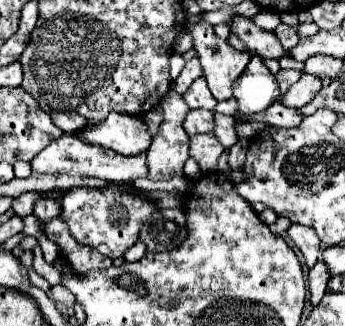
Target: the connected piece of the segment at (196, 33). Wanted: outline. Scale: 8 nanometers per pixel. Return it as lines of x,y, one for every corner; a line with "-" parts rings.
206,21
188,25
188,33
194,39
194,49
204,69
204,77
212,95
218,101
232,97
232,83
242,75
250,61
250,53
236,51
228,41
220,39
212,25

